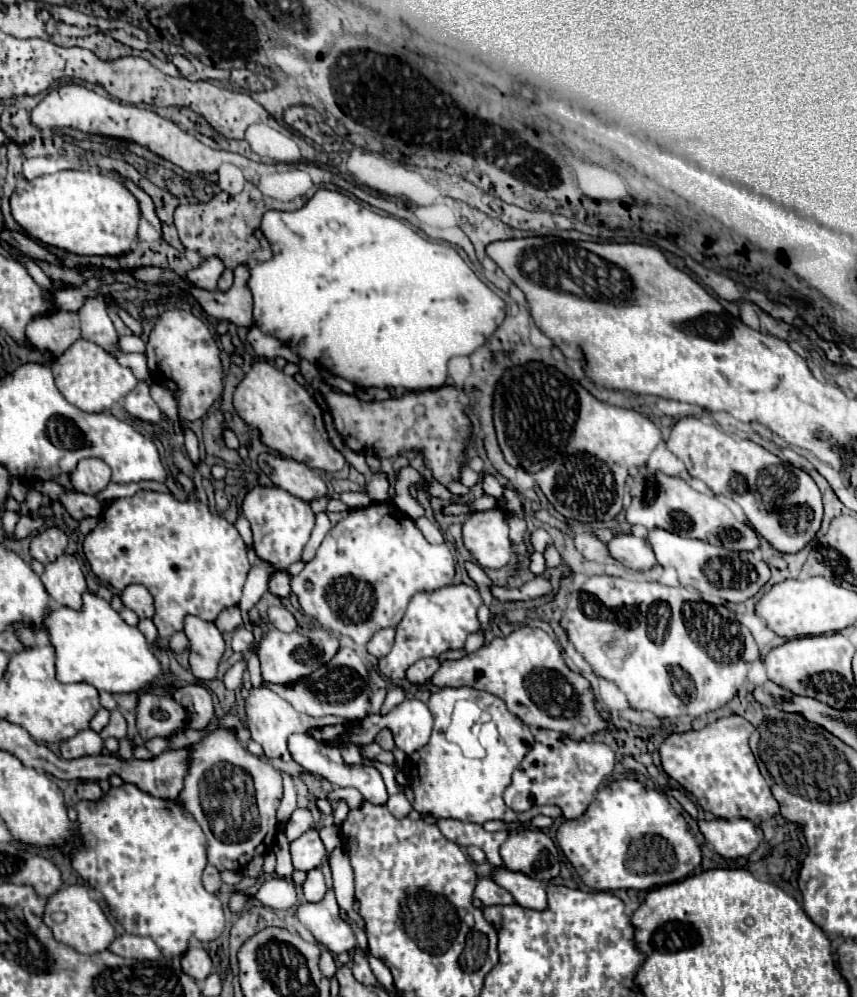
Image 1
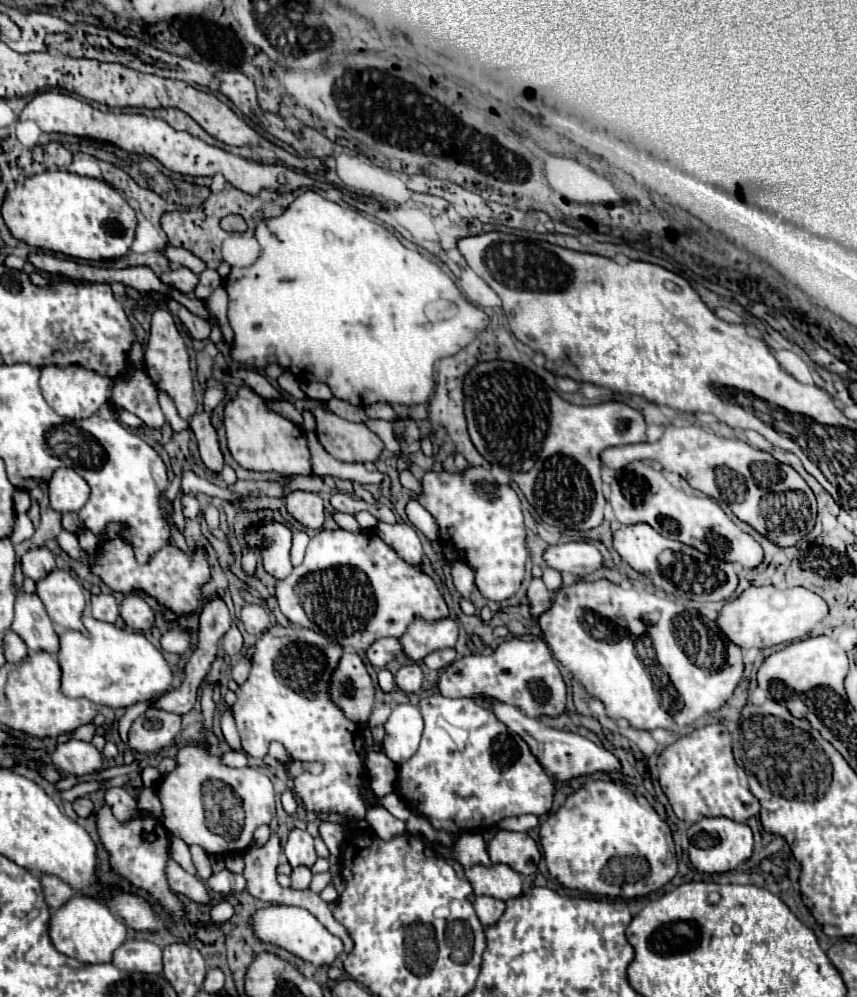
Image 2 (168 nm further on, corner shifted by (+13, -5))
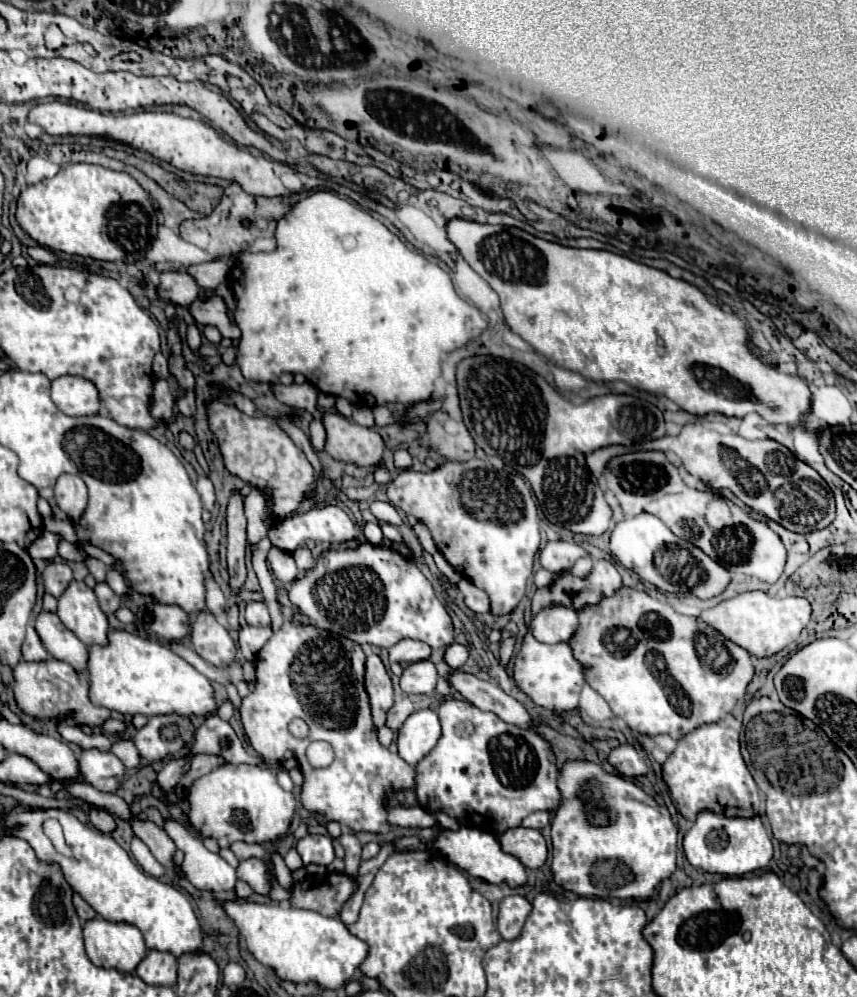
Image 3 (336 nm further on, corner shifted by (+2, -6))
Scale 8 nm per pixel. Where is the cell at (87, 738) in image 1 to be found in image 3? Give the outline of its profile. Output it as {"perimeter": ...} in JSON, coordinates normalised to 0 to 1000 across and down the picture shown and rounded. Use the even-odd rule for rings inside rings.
{"perimeter":[[[97,752],[97,756],[92,758],[92,768],[95,768],[97,782],[118,794],[134,796],[144,784],[146,768],[130,754]]]}

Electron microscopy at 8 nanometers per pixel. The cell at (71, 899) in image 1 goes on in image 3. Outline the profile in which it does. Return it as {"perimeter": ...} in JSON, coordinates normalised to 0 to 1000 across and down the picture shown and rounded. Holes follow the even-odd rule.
{"perimeter":[[[111,921],[97,927],[99,953],[104,963],[118,971],[134,971],[139,975],[158,975],[160,967],[172,959],[172,949],[167,937],[153,927],[132,927],[120,921]]]}

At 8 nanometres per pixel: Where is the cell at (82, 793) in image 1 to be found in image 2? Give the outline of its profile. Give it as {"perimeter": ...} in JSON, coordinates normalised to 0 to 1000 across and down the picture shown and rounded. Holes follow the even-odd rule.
{"perimeter":[[[91,799],[84,807],[86,807],[86,813],[91,815],[91,819],[103,819],[107,815],[107,811],[110,811],[110,807],[107,807],[107,803],[103,799]]]}

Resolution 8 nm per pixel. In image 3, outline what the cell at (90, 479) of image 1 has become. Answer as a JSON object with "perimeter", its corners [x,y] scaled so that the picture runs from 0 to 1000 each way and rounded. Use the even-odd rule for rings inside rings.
{"perimeter":[[[71,475],[64,485],[67,508],[85,522],[90,522],[102,508],[102,487],[92,477]]]}

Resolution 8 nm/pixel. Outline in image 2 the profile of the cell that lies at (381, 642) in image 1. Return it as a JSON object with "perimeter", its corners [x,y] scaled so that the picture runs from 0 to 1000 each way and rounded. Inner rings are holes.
{"perimeter":[[[446,639],[441,643],[436,643],[432,647],[432,651],[427,653],[429,663],[436,669],[448,669],[450,665],[455,665],[462,657],[467,655],[467,645],[462,639]]]}

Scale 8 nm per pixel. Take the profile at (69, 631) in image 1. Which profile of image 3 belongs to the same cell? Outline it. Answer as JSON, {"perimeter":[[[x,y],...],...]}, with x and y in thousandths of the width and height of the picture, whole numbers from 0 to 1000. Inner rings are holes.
{"perimeter":[[[130,632],[125,648],[104,650],[102,672],[106,682],[106,704],[141,716],[244,718],[253,712],[246,684],[197,650],[165,636]]]}

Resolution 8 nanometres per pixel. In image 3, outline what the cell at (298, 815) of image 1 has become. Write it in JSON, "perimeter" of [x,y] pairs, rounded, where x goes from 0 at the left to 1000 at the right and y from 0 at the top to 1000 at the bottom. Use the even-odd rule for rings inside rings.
{"perimeter":[[[302,861],[281,863],[277,869],[277,881],[288,885],[298,895],[314,897],[314,883],[312,883],[312,869]]]}

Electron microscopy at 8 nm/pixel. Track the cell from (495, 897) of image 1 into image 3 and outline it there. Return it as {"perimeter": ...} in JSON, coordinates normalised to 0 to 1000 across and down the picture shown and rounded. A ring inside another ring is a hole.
{"perimeter":[[[594,899],[585,903],[580,933],[587,943],[601,943],[608,937],[608,931],[617,921],[620,911],[620,905],[610,899]]]}

